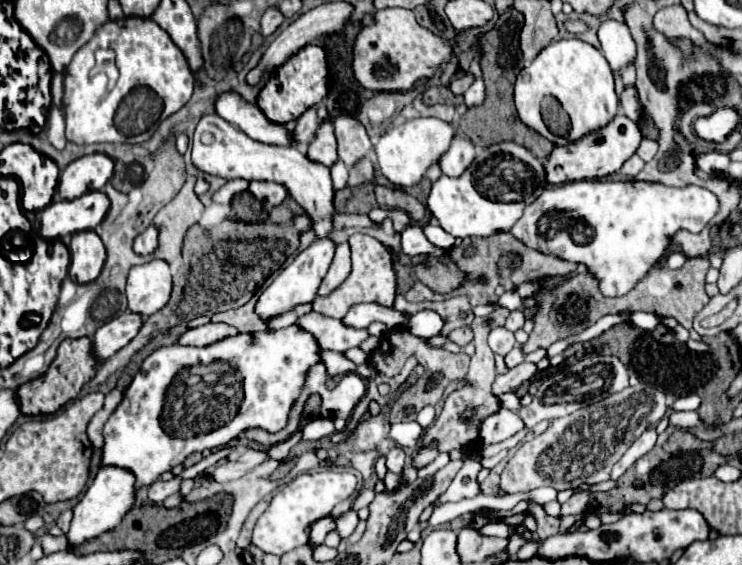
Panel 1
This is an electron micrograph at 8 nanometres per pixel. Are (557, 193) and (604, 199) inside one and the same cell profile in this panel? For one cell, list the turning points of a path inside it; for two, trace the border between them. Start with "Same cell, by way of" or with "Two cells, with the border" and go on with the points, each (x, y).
Same cell, by way of (603, 206)

